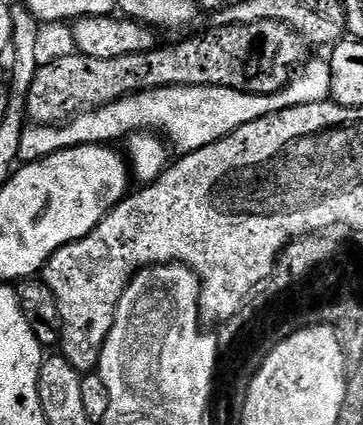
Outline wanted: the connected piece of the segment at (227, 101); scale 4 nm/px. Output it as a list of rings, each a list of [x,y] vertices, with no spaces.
[[[324,59],[311,61],[299,70],[298,75],[282,91],[268,97],[257,93],[239,93],[217,85],[171,85],[162,89],[148,89],[145,93],[135,93],[133,97],[124,97],[90,113],[81,113],[63,125],[32,125],[21,135],[18,142],[20,161],[40,161],[43,157],[79,145],[108,145],[116,143],[112,141],[120,140],[123,142],[145,131],[167,139],[171,148],[180,149],[181,154],[193,153],[222,140],[246,123],[254,123],[254,119],[262,119],[262,115],[329,100],[332,92],[328,62]]]

